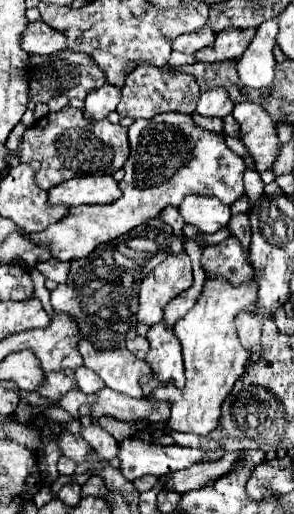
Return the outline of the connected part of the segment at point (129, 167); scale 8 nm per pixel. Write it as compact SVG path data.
M159 114L155 118L149 120L135 120L129 128L129 142L131 142L131 154L127 158L127 162L123 164L125 176L119 182L123 196L117 202L111 204L95 204L95 206L75 206L69 210L67 218L55 222L53 226L49 226L45 232L39 234L29 234L33 240L49 244L51 252L57 260L75 260L75 258L85 258L89 256L99 244L111 242L123 234L129 234L133 228L149 222L151 218L155 218L165 206L179 206L183 202L185 196L189 194L197 194L197 196L215 196L219 198L223 204L231 206L235 200L239 200L245 190L243 190L243 174L247 170L245 162L241 156L237 156L235 152L231 152L225 146L225 140L221 138L221 134L209 132L209 130L201 130L197 126L193 126L193 120L189 114Z

